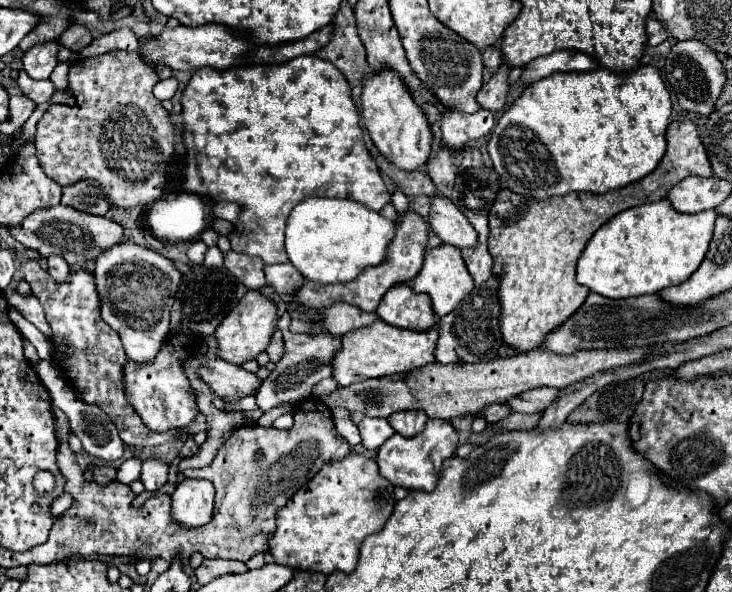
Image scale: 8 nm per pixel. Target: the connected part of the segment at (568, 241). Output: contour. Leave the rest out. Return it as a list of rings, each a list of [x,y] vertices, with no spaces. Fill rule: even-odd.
[[[672,122],[666,132],[666,154],[662,156],[656,170],[652,170],[648,176],[644,176],[638,182],[632,182],[620,190],[610,190],[604,194],[590,194],[590,192],[570,192],[566,196],[548,198],[548,200],[536,200],[536,198],[524,198],[516,192],[510,192],[508,188],[502,188],[496,194],[496,200],[490,208],[488,226],[490,226],[490,238],[488,238],[488,250],[494,258],[494,274],[502,278],[500,282],[500,304],[502,304],[502,338],[506,344],[516,348],[518,352],[528,352],[534,348],[540,348],[546,334],[554,328],[558,328],[570,314],[574,314],[582,302],[588,296],[588,288],[580,286],[576,282],[576,262],[588,244],[588,240],[594,236],[594,232],[606,224],[612,216],[616,216],[622,210],[642,206],[646,202],[656,202],[668,196],[670,188],[676,186],[680,180],[688,176],[710,176],[712,168],[706,156],[706,150],[698,138],[698,128],[694,122]]]

